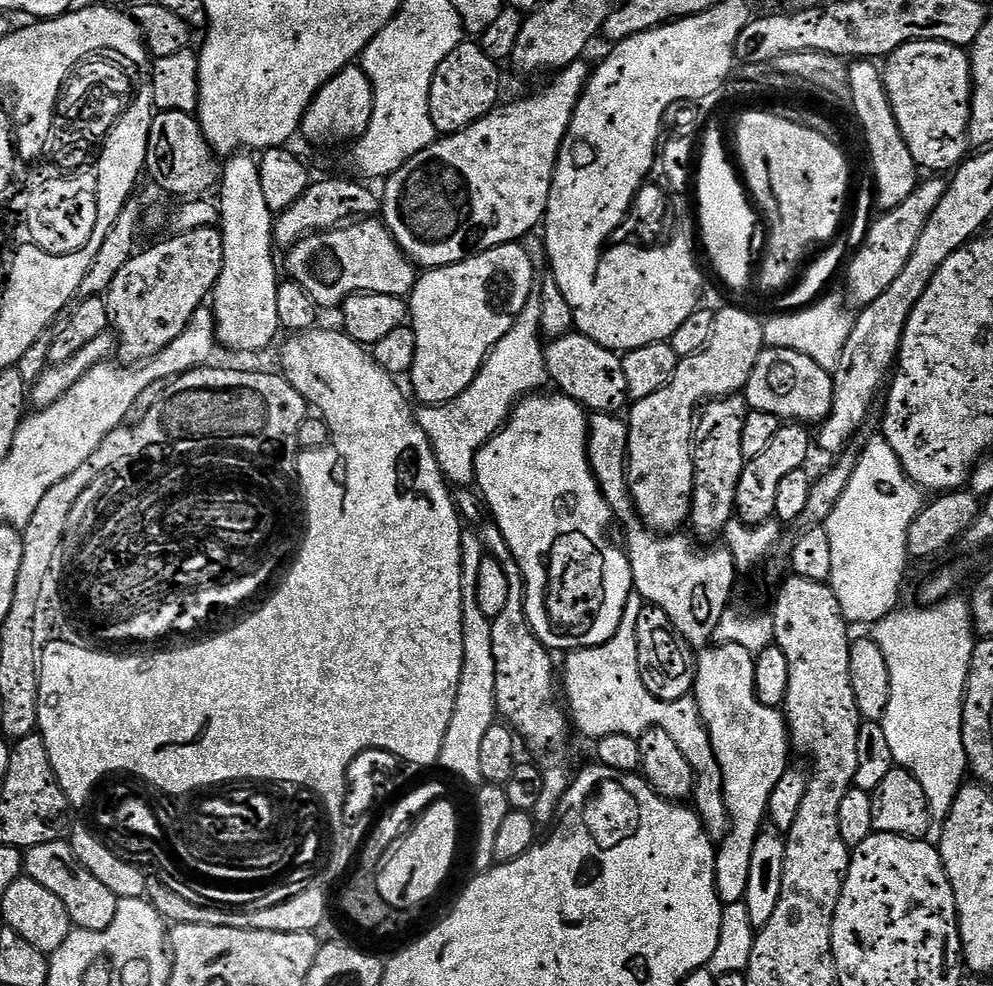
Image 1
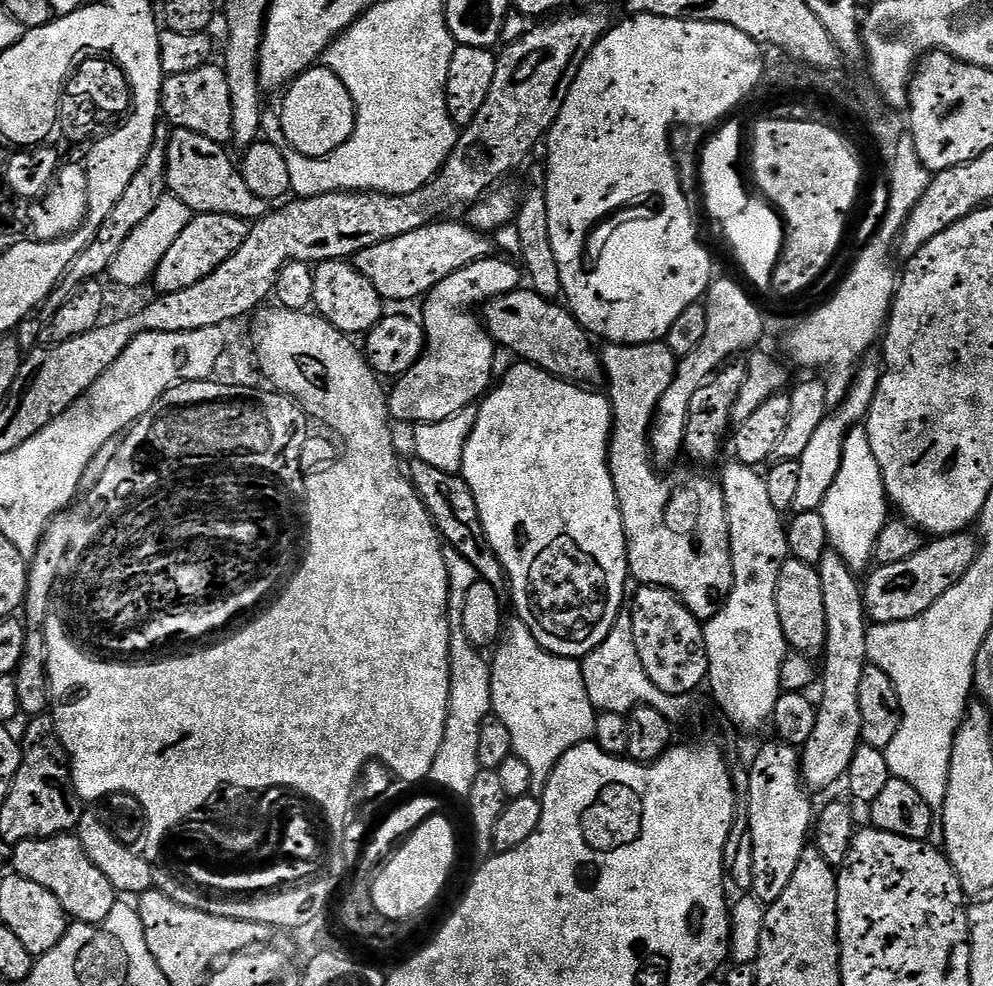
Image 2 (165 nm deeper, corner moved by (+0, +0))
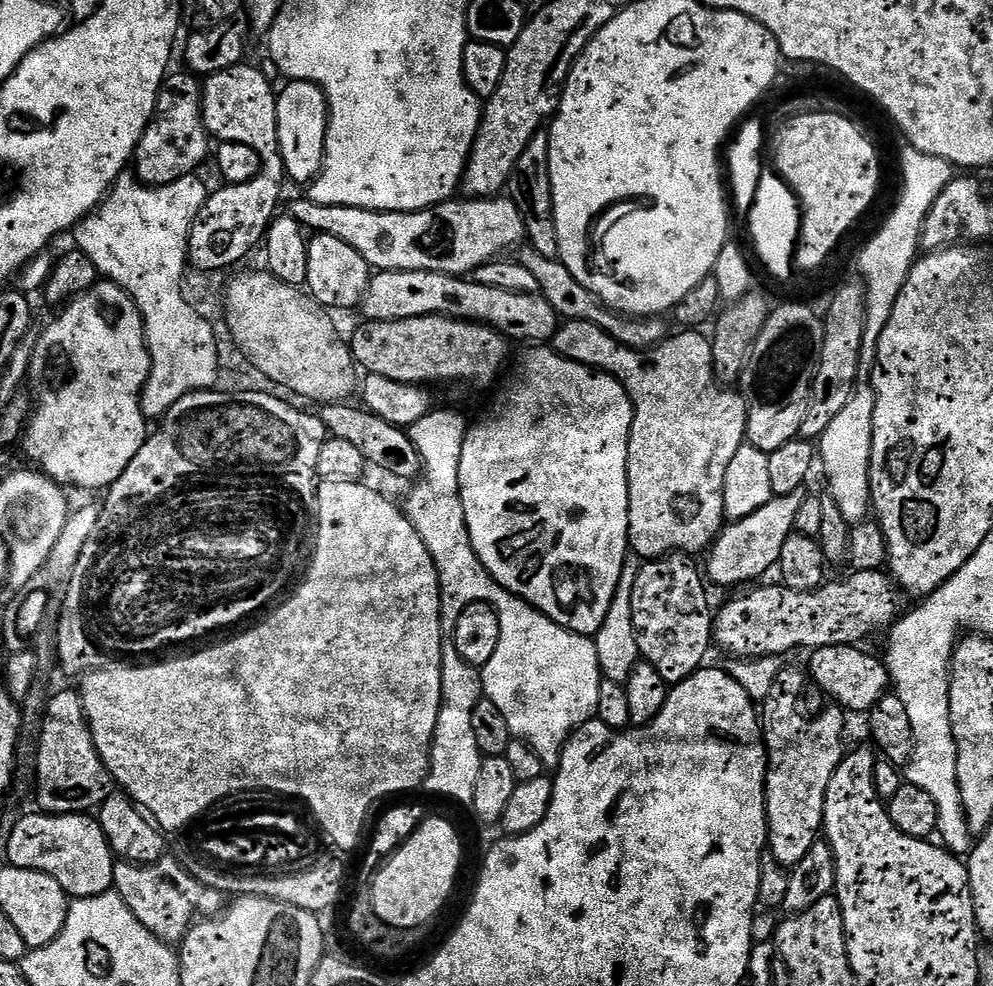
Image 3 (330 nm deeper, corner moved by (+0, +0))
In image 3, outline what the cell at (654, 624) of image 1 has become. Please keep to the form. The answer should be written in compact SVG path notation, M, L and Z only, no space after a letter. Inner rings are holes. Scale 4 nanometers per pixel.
M669 554L658 560L641 563L640 573L634 582L632 613L634 614L634 638L643 663L654 666L658 674L670 686L681 684L701 668L705 667L708 647L714 644L714 608L708 605L708 592L704 589L705 577L692 565L693 557L688 554Z

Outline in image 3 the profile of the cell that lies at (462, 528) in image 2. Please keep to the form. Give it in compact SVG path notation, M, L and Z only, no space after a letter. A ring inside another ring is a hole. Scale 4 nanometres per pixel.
M348 402L325 404L319 409L318 415L324 423L327 435L342 438L353 444L357 450L362 450L369 465L377 464L382 471L389 472L400 480L415 481L421 475L422 461L411 435L403 427L386 422L381 416L375 416L363 407L351 408L350 405Z

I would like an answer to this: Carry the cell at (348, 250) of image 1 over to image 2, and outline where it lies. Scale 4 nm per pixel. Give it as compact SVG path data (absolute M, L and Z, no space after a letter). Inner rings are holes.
M445 218L418 230L410 230L410 234L378 242L378 246L370 246L370 250L362 250L354 257L356 269L366 278L370 278L370 282L385 301L419 301L427 297L428 293L434 290L434 286L442 282L442 278L450 278L454 270L462 270L493 255L493 237L489 233L478 232L471 224L459 224L456 220L459 219Z

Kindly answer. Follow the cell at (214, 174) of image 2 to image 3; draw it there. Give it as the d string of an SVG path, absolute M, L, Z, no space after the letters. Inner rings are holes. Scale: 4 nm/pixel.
M301 198L296 200L290 208L290 214L298 223L301 229L309 230L321 236L329 236L330 238L338 238L338 242L346 242L346 246L354 246L354 250L358 250L358 254L362 254L364 261L368 263L369 269L376 272L438 272L441 276L459 276L467 277L469 274L475 273L476 269L483 264L490 264L501 259L503 252L519 249L525 243L524 219L522 214L518 214L518 206L511 198L453 198L444 201L442 204L436 205L434 208L425 208L423 212L370 212L365 208L338 208L336 206L322 206L315 204L313 200Z

